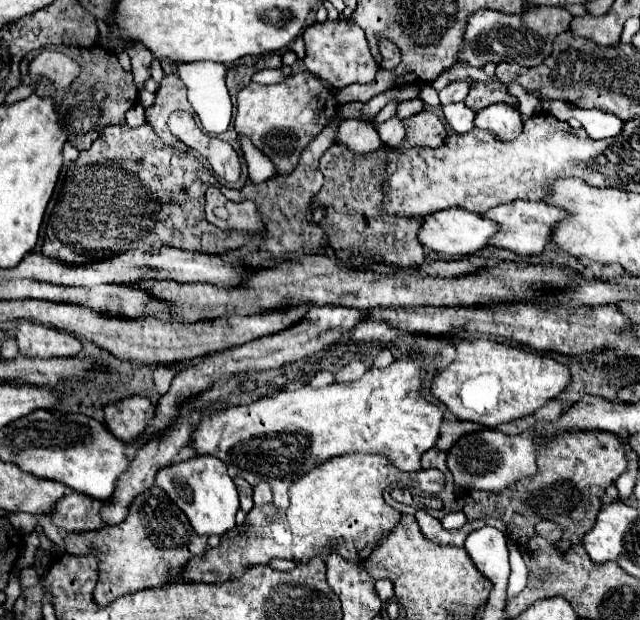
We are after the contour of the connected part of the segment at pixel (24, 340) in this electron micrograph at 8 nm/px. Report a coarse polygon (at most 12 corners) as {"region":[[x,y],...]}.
{"region":[[23,321],[17,345],[25,357],[73,357],[81,341]]}

